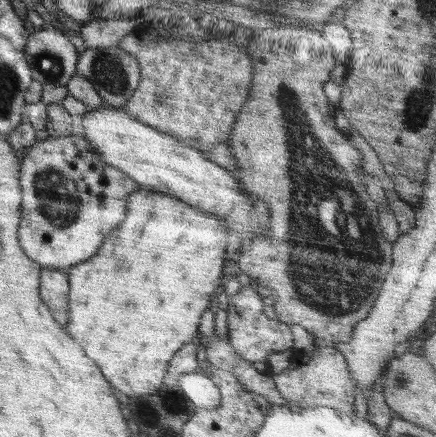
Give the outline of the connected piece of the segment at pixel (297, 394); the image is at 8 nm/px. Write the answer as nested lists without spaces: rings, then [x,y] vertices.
[[[316,346],[308,363],[296,362],[298,368],[284,370],[275,375],[274,385],[278,394],[286,399],[286,406],[291,407],[330,407],[338,413],[350,415],[354,413],[354,395],[356,392],[354,379],[350,377],[350,369],[344,355],[332,346]]]

